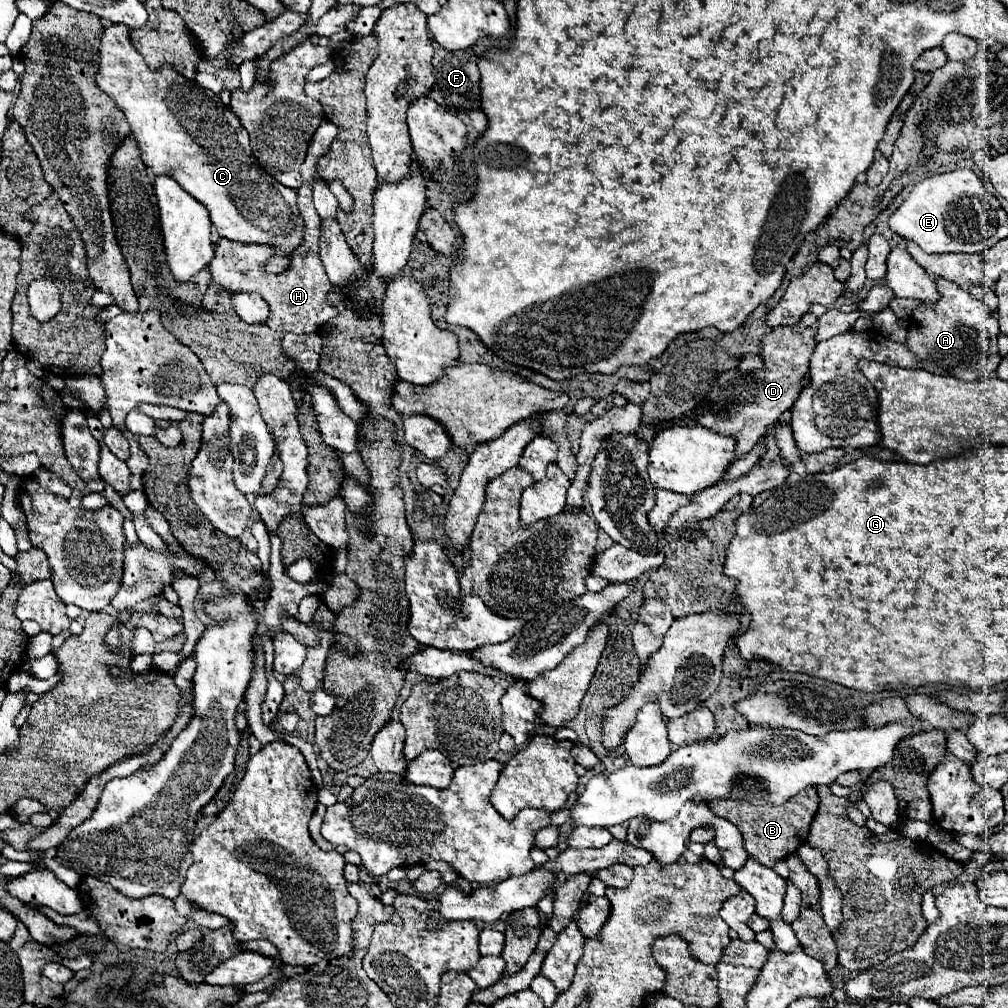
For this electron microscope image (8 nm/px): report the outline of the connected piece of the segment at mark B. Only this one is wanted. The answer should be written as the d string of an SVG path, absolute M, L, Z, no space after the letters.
M808 787L808 789L800 791L796 797L792 797L788 803L784 803L780 807L766 805L764 801L760 801L760 797L750 797L750 801L714 799L712 803L708 803L708 807L712 809L712 813L716 817L726 819L726 821L734 823L740 829L740 833L744 837L746 851L750 853L752 859L756 859L764 867L774 869L776 861L786 859L800 845L806 843L810 821L812 821L816 809L818 809L818 793L816 793L814 787Z

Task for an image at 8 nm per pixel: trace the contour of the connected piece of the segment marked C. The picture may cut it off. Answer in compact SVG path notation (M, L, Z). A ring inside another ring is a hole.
M110 25L104 29L104 35L100 37L100 71L96 73L96 83L124 111L132 127L132 135L138 141L142 161L152 169L154 175L172 173L172 177L192 197L206 205L220 237L238 243L274 247L274 257L270 257L264 265L266 273L284 273L284 269L288 269L288 255L304 239L304 221L296 205L296 191L278 183L258 165L252 155L246 129L216 93L182 77L170 65L162 65L162 69L148 69L144 57L134 49L130 41L130 29L126 25Z

